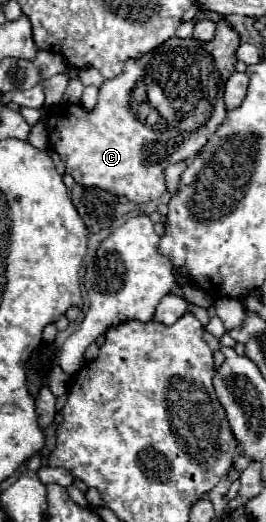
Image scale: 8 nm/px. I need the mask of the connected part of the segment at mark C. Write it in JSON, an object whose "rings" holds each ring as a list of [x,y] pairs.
{"rings":[[[223,17],[217,21],[215,37],[211,41],[171,37],[147,55],[127,59],[121,75],[103,81],[99,101],[91,111],[85,111],[79,103],[61,103],[49,109],[49,145],[65,161],[67,173],[83,187],[99,187],[117,197],[127,197],[133,203],[159,199],[167,191],[165,169],[177,161],[197,155],[197,151],[201,151],[201,147],[223,123],[227,115],[223,91],[229,75],[235,71],[235,51],[239,43],[241,35]]]}

